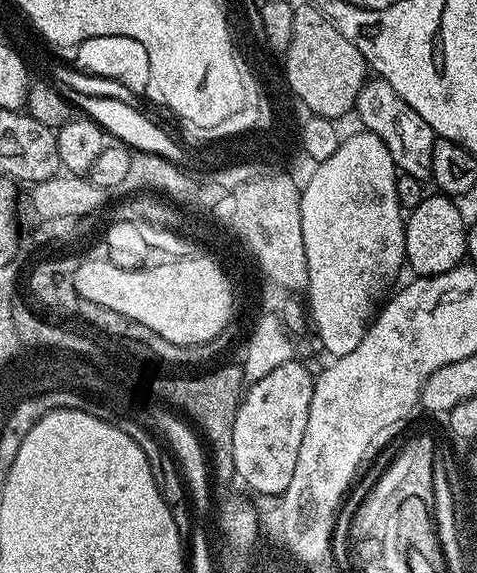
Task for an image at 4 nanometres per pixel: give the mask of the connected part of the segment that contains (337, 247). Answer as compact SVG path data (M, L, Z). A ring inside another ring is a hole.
M366 129L359 131L350 139L342 138L339 149L335 149L327 161L312 168L313 176L303 183L301 193L303 249L307 253L309 274L307 307L315 333L317 329L322 345L333 357L351 353L351 349L363 341L379 304L386 298L385 290L396 281L401 267L403 271L406 266L405 219L397 196L398 167L379 136Z

